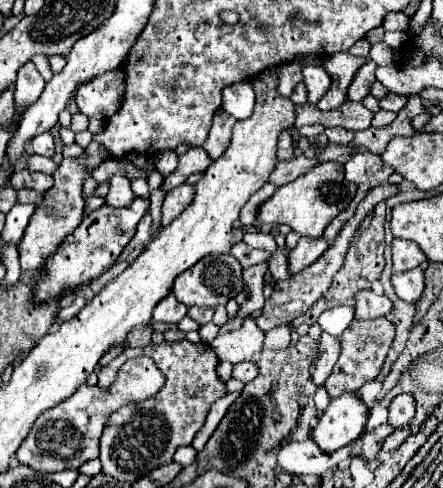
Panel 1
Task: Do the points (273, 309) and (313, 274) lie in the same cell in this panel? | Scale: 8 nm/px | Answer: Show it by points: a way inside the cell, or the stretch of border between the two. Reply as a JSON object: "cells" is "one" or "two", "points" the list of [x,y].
{"cells":"one","points":[[290,292]]}

